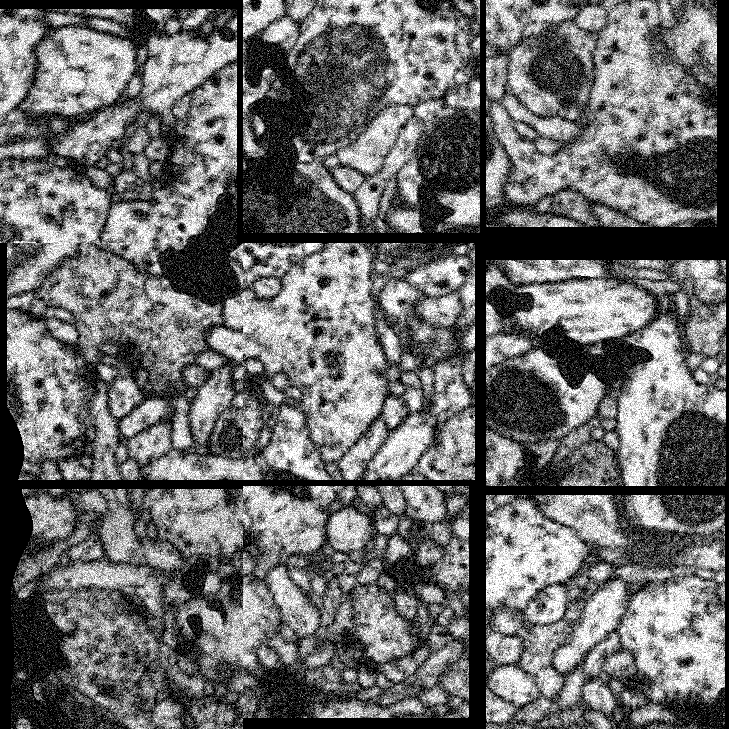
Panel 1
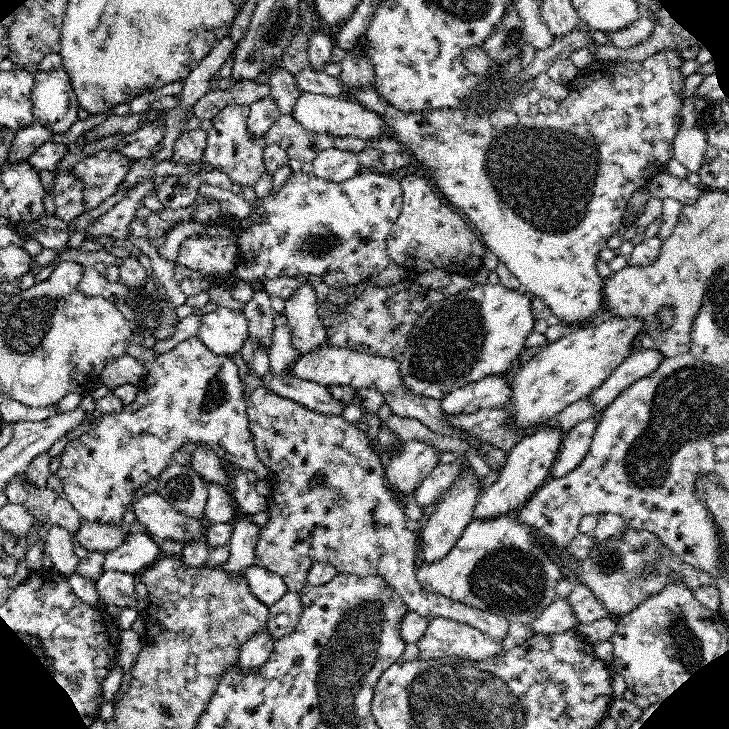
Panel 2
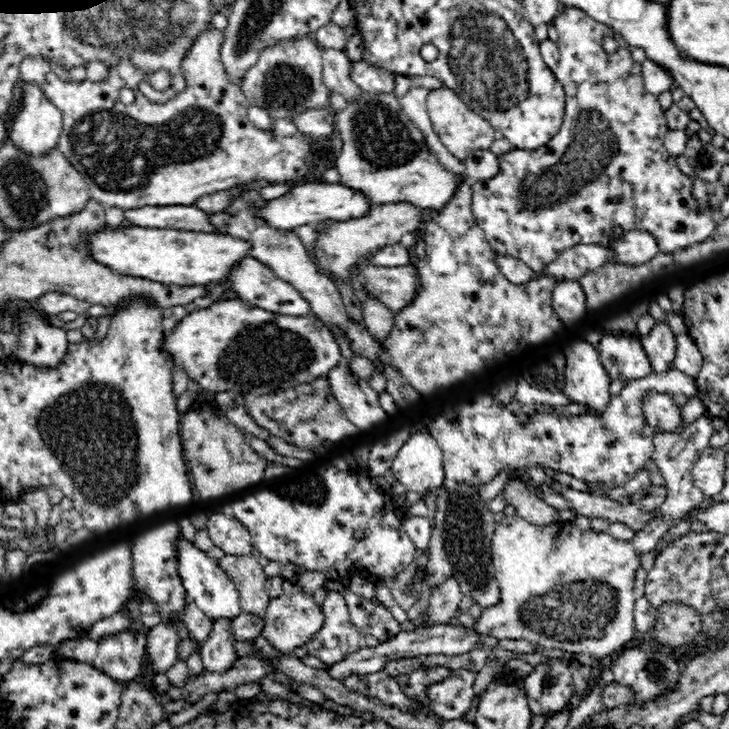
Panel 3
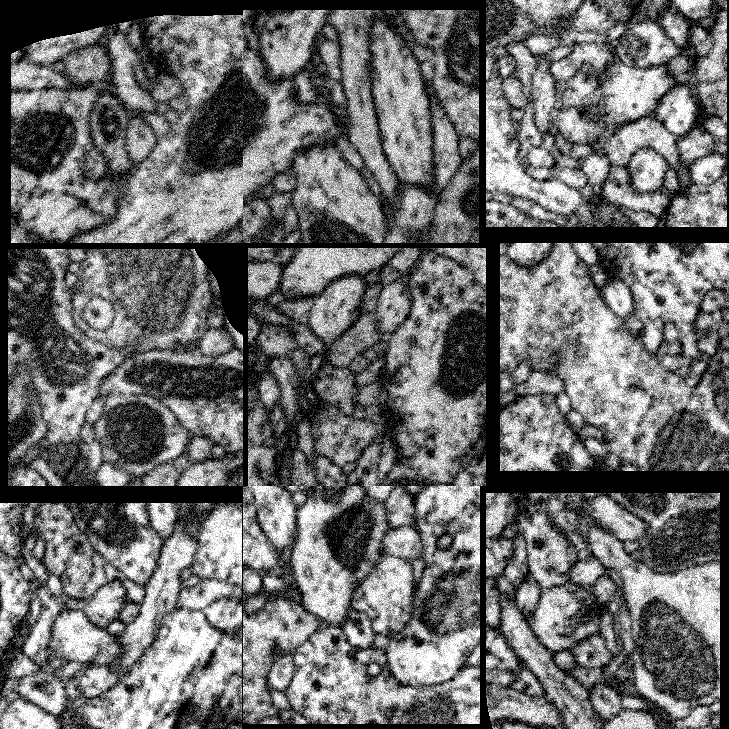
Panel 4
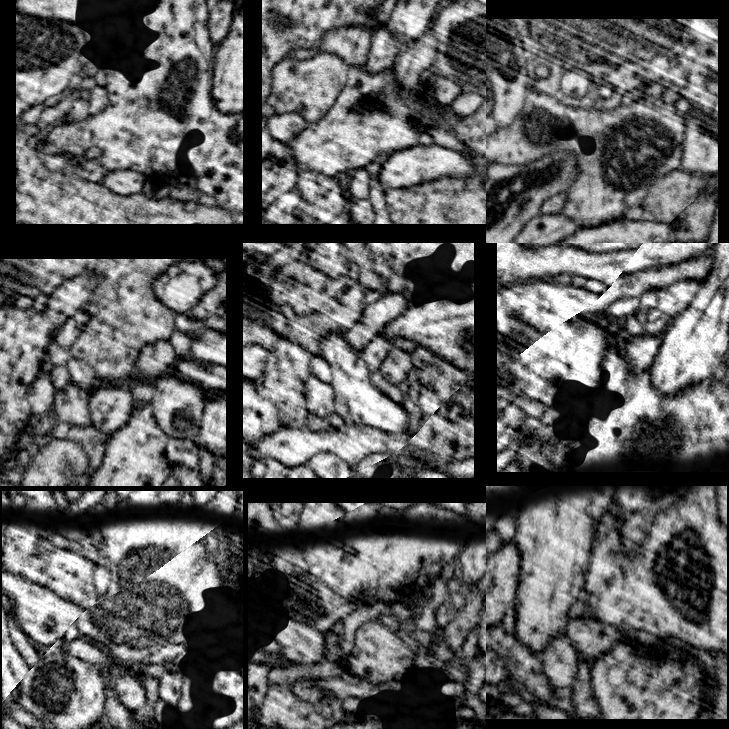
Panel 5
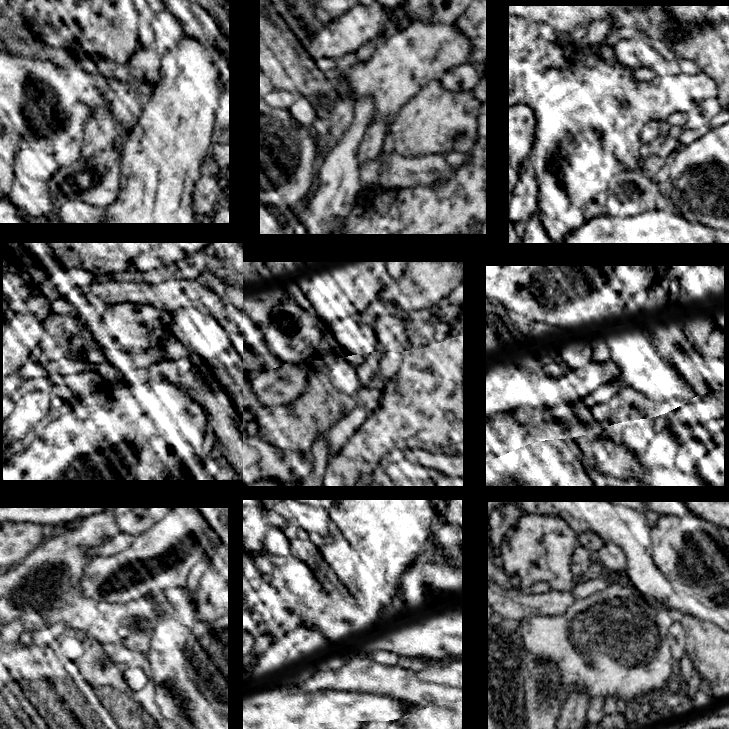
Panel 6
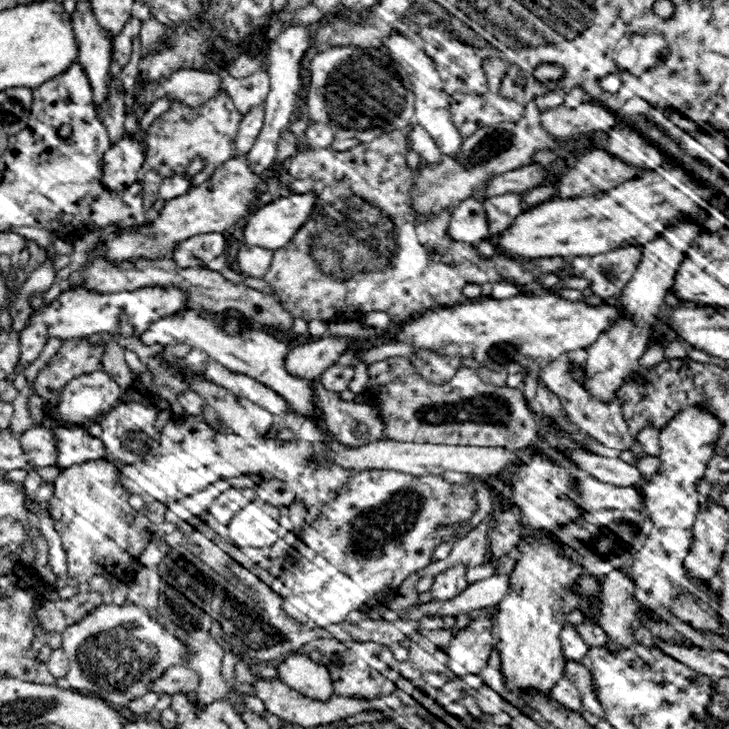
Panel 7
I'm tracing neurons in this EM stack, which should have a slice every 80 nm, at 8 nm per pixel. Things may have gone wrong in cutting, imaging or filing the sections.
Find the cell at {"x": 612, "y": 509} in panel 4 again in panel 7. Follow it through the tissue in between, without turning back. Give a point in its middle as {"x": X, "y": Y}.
{"x": 308, "y": 678}

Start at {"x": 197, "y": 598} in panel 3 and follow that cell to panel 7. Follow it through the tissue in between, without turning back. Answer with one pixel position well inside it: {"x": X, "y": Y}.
{"x": 467, "y": 653}

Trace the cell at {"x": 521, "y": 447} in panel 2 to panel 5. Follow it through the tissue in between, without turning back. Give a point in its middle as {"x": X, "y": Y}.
{"x": 412, "y": 166}

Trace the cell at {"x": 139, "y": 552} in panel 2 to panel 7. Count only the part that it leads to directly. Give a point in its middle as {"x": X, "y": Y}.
{"x": 73, "y": 445}

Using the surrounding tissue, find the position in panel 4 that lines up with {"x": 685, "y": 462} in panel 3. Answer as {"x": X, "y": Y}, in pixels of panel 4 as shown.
{"x": 616, "y": 198}

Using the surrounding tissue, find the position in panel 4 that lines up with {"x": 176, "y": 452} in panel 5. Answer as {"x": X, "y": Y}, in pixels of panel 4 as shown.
{"x": 609, "y": 60}

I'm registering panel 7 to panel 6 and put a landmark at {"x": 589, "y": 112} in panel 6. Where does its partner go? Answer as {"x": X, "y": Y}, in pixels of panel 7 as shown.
{"x": 53, "y": 184}

